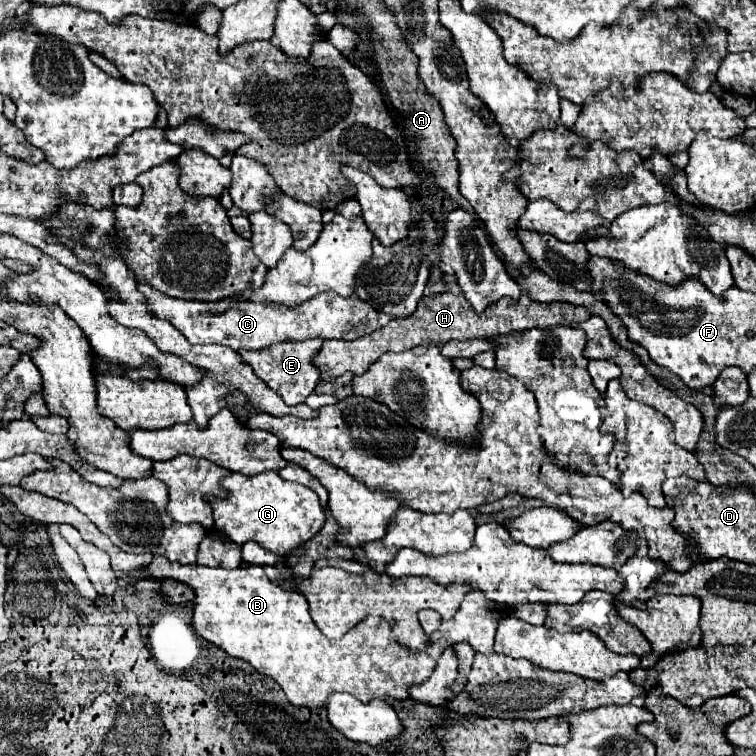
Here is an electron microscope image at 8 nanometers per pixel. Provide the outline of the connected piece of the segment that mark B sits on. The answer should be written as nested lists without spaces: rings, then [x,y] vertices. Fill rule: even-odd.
[[[160,555],[148,565],[148,573],[162,581],[166,577],[190,585],[196,593],[192,625],[196,633],[226,651],[232,657],[248,661],[256,671],[272,677],[284,689],[288,701],[298,707],[322,707],[334,691],[346,691],[368,703],[374,697],[406,699],[408,685],[428,679],[446,647],[470,643],[474,651],[484,655],[494,653],[494,631],[504,619],[500,603],[484,599],[480,589],[472,589],[452,619],[450,631],[430,643],[426,649],[412,653],[392,637],[392,627],[386,619],[368,615],[354,625],[344,637],[328,639],[314,625],[306,599],[298,591],[282,589],[272,583],[258,565],[236,569],[210,569],[200,565],[172,563]]]

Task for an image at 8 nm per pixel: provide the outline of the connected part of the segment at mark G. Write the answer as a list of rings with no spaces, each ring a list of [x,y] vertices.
[[[262,471],[260,475],[252,477],[232,473],[222,479],[222,487],[230,493],[228,497],[210,497],[214,525],[238,545],[256,541],[264,549],[282,557],[288,555],[288,551],[302,547],[324,525],[324,509],[318,495],[300,483],[288,483],[280,479],[278,471]]]

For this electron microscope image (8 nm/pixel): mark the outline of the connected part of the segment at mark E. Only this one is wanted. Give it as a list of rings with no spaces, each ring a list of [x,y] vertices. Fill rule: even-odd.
[[[306,339],[300,343],[276,343],[274,347],[266,347],[260,351],[238,351],[240,357],[244,359],[244,363],[248,363],[256,377],[262,379],[272,391],[276,391],[284,403],[288,405],[298,405],[304,403],[304,399],[314,391],[320,371],[316,369],[316,365],[312,363],[312,359],[316,357],[316,353],[320,351],[324,339]]]

